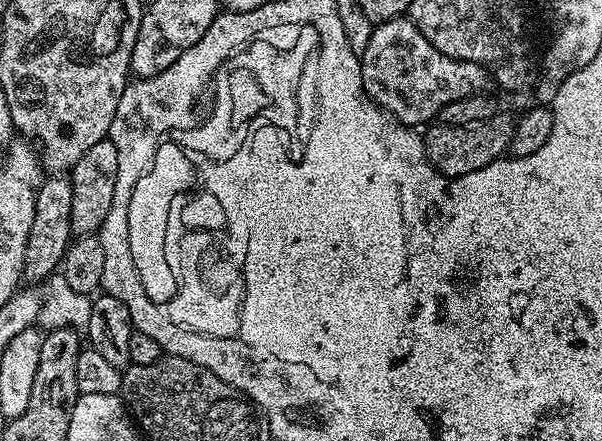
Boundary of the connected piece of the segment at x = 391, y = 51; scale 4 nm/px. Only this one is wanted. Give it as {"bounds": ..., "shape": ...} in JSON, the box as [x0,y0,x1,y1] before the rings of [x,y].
{"bounds":[360,16,488,128],"shape":[[[406,16],[377,23],[372,32],[372,40],[368,40],[368,48],[364,48],[360,61],[364,88],[370,99],[381,110],[387,110],[396,120],[400,120],[405,126],[411,128],[425,127],[431,120],[437,119],[444,107],[452,104],[452,100],[480,94],[487,89],[488,71],[485,66],[478,66],[475,62],[468,60],[456,60],[452,56],[444,56],[444,52],[428,44],[420,28],[416,28],[416,24]]]}

